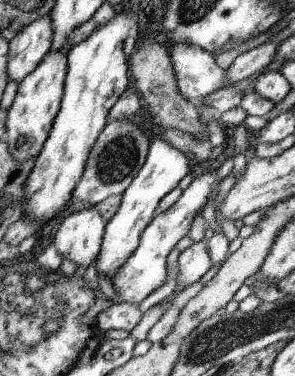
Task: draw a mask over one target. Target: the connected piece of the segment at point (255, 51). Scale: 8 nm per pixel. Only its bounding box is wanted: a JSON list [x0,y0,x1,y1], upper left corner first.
[225,41,279,83]

